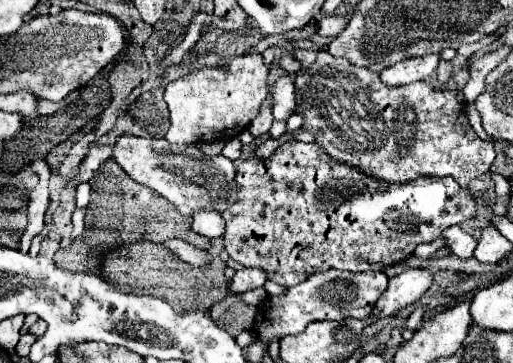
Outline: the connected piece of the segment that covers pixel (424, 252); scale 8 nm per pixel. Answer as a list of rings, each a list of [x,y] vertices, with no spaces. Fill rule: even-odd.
[[[436,238],[434,242],[428,242],[428,244],[420,244],[416,250],[414,250],[414,254],[416,254],[416,258],[432,258],[432,254],[438,250],[438,248],[442,248],[442,238]]]

